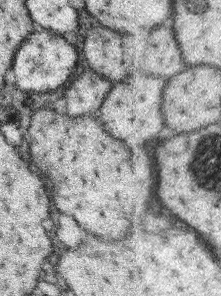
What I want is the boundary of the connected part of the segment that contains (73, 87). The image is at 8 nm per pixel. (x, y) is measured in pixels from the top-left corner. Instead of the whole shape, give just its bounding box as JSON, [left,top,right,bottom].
[63,68,110,114]

